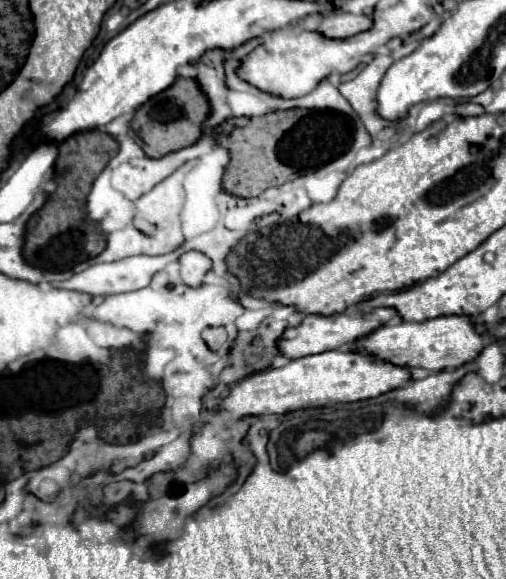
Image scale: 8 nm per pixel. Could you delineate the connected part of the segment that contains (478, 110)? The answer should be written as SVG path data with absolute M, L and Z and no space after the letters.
M459 101L455 103L455 113L457 115L463 115L463 117L469 117L469 115L481 115L485 109L477 103L471 103L471 101Z

